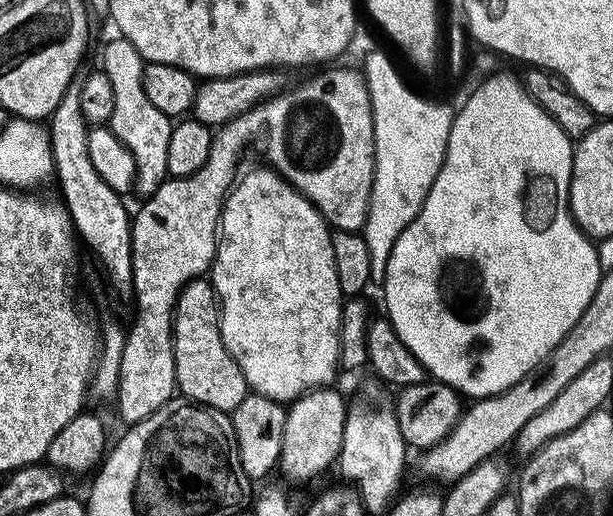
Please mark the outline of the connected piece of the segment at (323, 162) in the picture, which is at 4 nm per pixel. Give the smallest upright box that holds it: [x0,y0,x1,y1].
[116,66,374,426]

